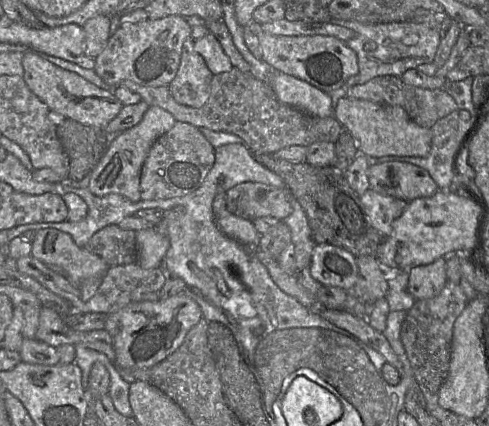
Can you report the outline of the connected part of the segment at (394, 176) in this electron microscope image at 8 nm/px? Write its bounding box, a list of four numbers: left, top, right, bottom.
[368,161,439,202]

